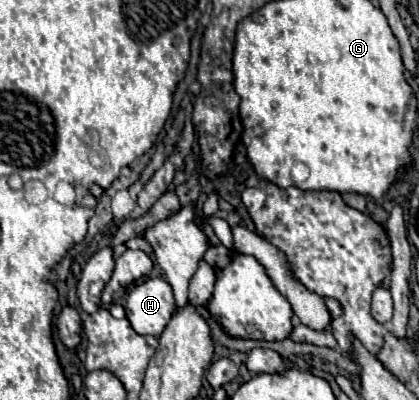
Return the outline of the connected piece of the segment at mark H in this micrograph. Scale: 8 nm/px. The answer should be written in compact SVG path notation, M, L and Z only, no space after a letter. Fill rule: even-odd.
M164 278L136 284L126 300L126 318L138 334L160 336L176 308L172 286Z

